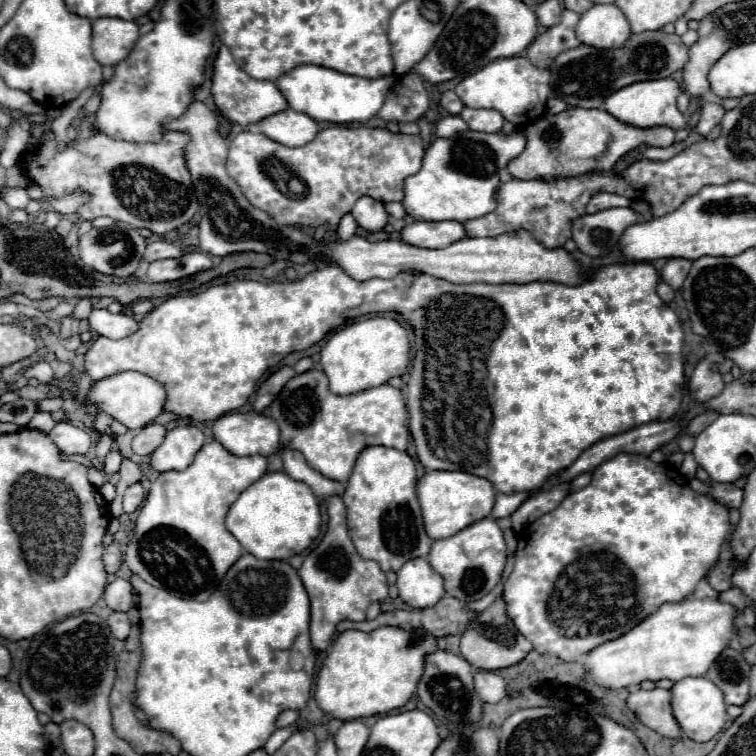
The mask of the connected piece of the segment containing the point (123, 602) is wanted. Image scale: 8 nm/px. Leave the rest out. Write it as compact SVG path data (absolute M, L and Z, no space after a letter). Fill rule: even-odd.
M114 579L104 589L104 601L112 611L130 611L132 609L132 585L128 579Z

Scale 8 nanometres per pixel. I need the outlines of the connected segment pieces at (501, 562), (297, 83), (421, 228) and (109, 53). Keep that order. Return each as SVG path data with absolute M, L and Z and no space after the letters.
M486 517L458 531L458 535L434 541L430 555L426 559L432 565L432 569L444 577L446 593L450 597L456 597L468 603L468 601L482 599L500 583L502 571L506 565L506 555L508 555L508 549L502 537L502 529L498 527L494 517Z
M300 65L290 73L282 75L276 81L276 85L294 111L308 115L314 121L366 123L380 111L394 81L396 81L396 75L388 75L380 79L362 79L362 77L338 73L334 69L318 67L318 65Z
M414 221L402 229L402 239L416 247L428 247L428 249L442 249L450 243L456 243L466 237L466 229L458 221Z
M94 19L92 21L92 49L100 65L118 65L130 55L138 41L138 25L124 19Z

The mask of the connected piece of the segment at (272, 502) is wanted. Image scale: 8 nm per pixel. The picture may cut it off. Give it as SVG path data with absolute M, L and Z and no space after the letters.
M284 471L266 473L256 483L252 483L240 497L232 503L226 515L228 531L240 541L240 545L258 559L284 559L306 551L320 535L320 503L316 495L306 487L290 479Z

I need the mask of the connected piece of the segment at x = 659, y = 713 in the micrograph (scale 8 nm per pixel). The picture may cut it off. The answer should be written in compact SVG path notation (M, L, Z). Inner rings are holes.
M638 689L628 695L628 709L656 733L666 739L680 739L682 731L672 715L672 693L666 689Z

